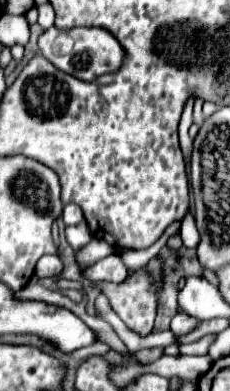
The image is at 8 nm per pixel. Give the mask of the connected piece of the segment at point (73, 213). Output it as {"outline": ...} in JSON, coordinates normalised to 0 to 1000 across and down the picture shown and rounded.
{"outline":[[[291,519],[283,535],[274,535],[274,570],[283,575],[343,575],[361,570],[361,545],[352,545],[352,529],[326,524],[326,519]]]}

